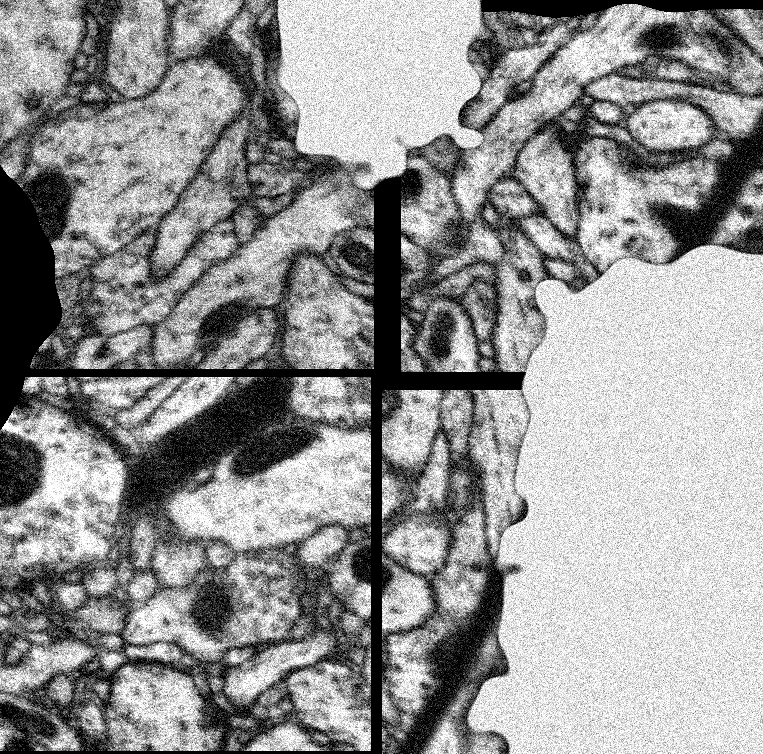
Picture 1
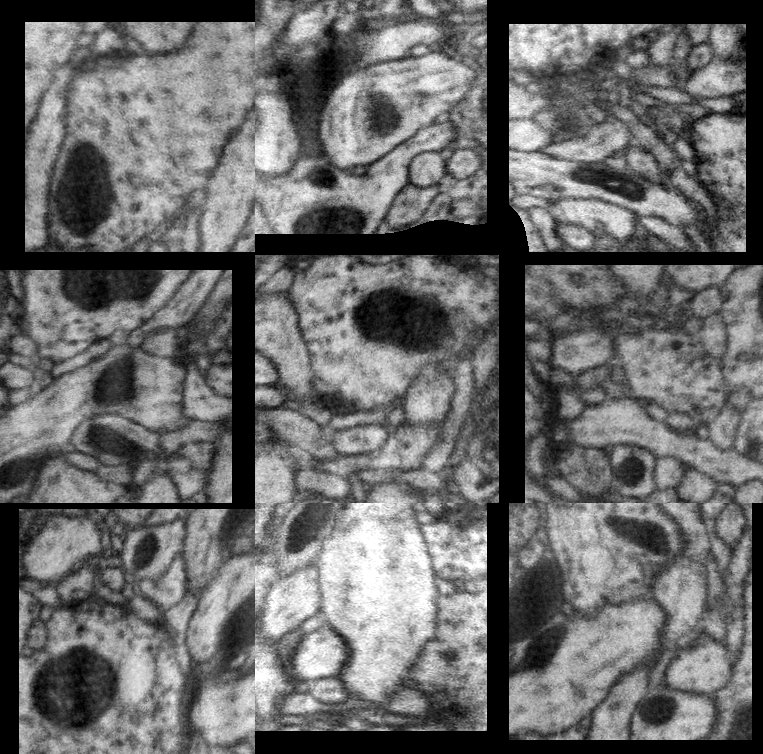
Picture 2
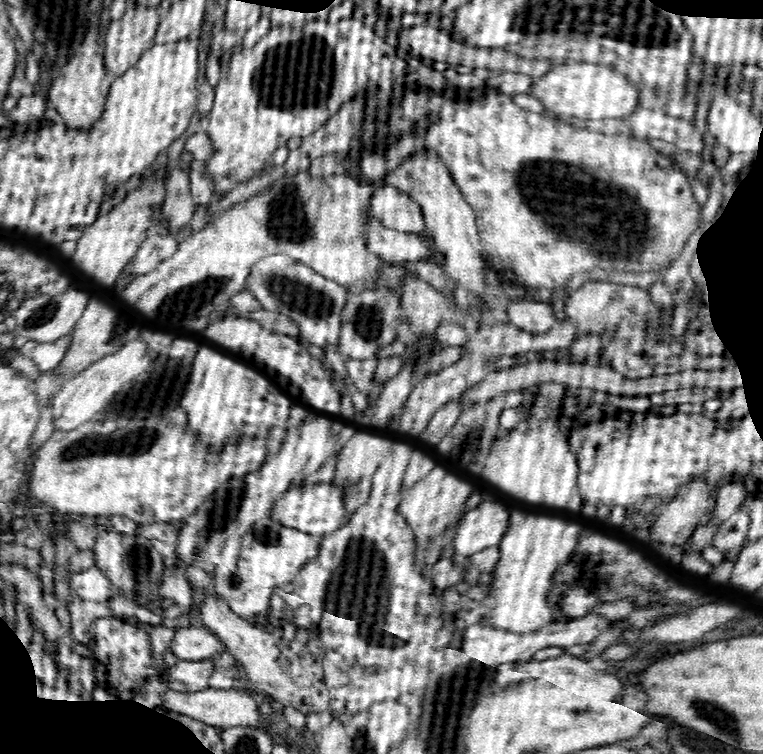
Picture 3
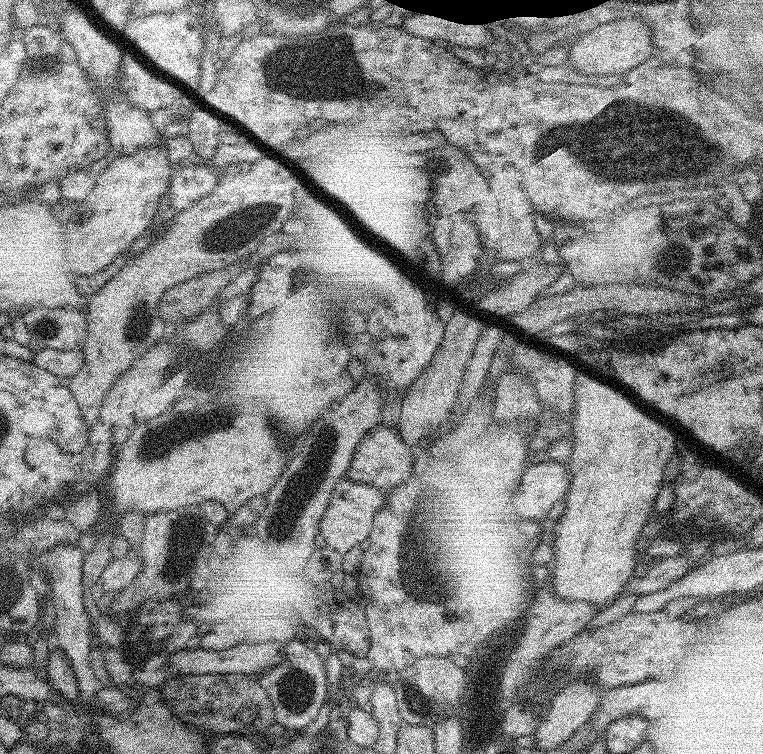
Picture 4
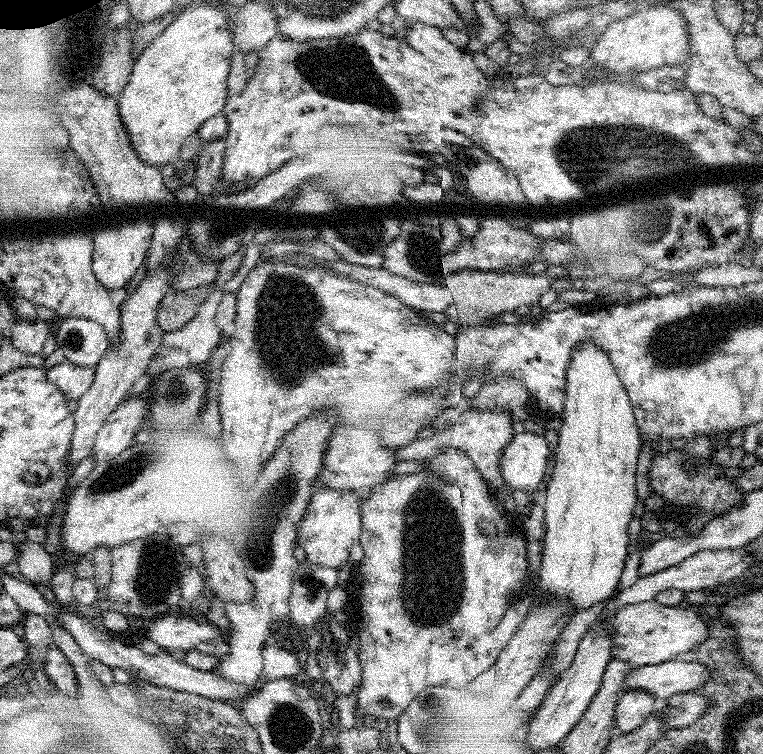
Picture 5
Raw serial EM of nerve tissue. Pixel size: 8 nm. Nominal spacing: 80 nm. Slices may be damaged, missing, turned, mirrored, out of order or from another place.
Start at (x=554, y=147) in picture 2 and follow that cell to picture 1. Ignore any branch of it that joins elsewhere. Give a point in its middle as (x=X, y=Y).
(x=36, y=670)

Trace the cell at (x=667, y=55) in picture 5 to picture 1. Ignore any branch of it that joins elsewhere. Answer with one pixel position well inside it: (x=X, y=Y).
(x=663, y=126)

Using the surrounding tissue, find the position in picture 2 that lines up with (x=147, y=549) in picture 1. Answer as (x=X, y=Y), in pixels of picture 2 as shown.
(x=204, y=739)

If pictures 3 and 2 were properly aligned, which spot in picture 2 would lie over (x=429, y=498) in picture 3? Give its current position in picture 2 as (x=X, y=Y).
(x=255, y=629)

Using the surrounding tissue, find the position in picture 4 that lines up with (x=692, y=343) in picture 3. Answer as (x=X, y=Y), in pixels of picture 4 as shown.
(x=745, y=248)

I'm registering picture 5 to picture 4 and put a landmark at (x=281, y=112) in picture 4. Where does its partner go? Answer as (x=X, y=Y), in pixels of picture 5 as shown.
(x=304, y=111)

